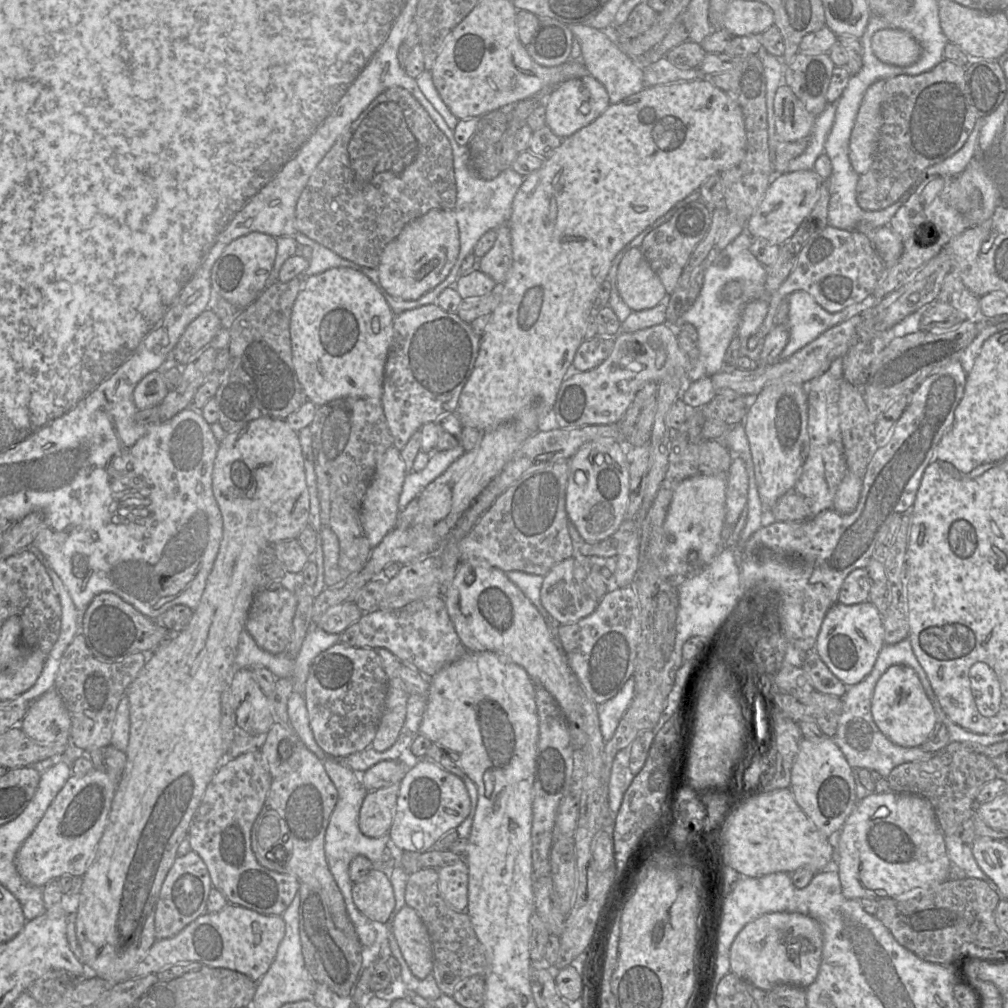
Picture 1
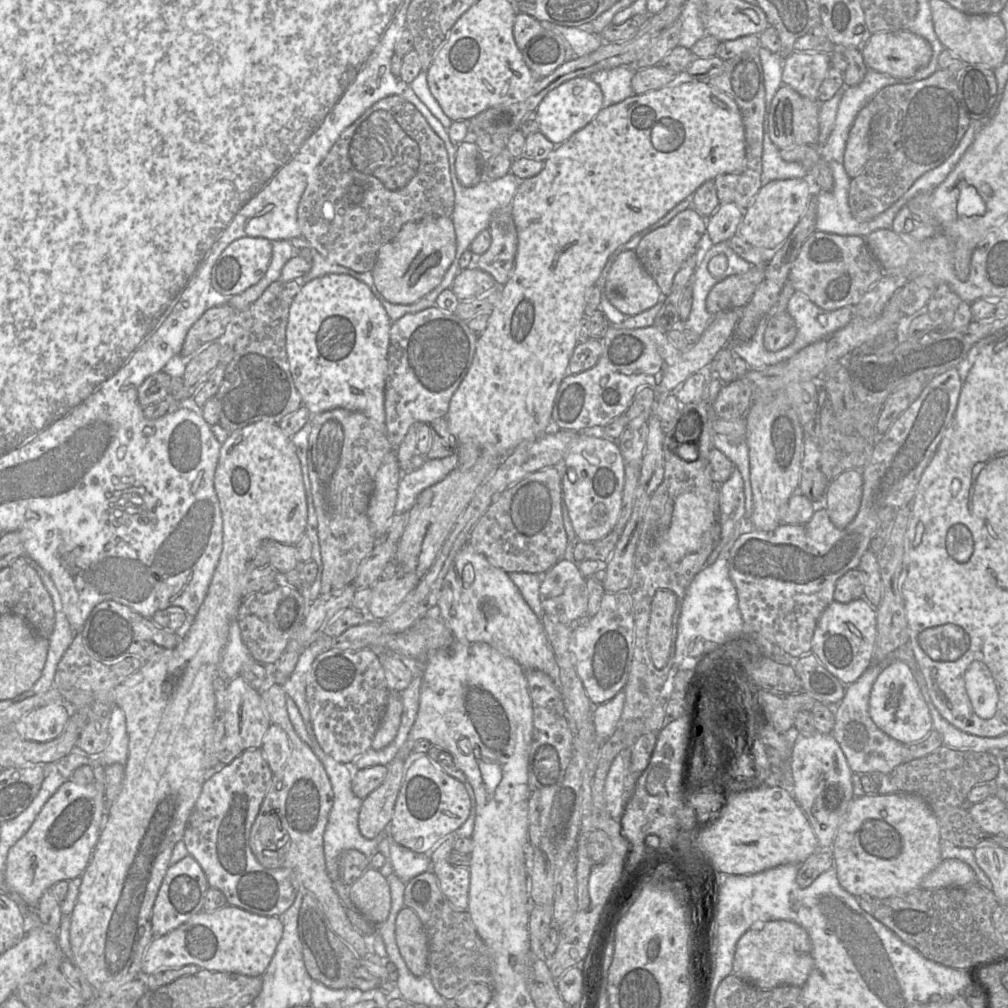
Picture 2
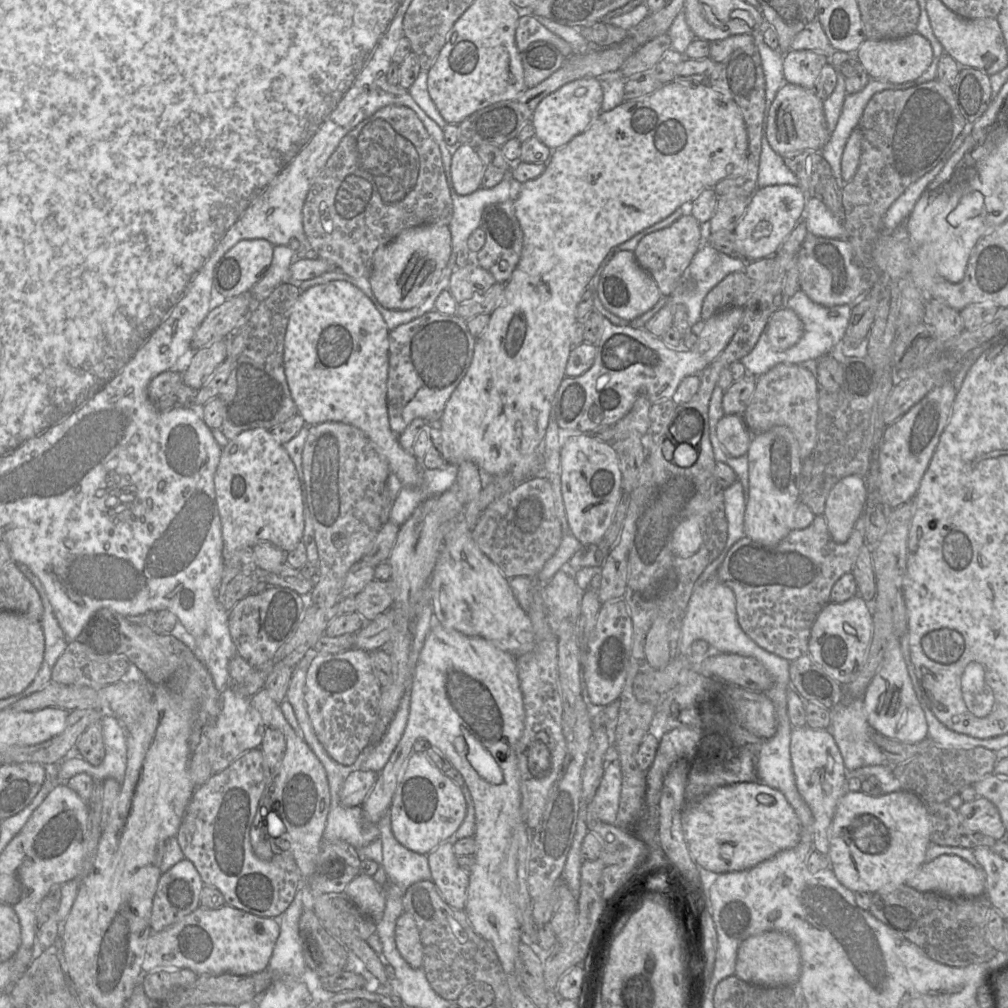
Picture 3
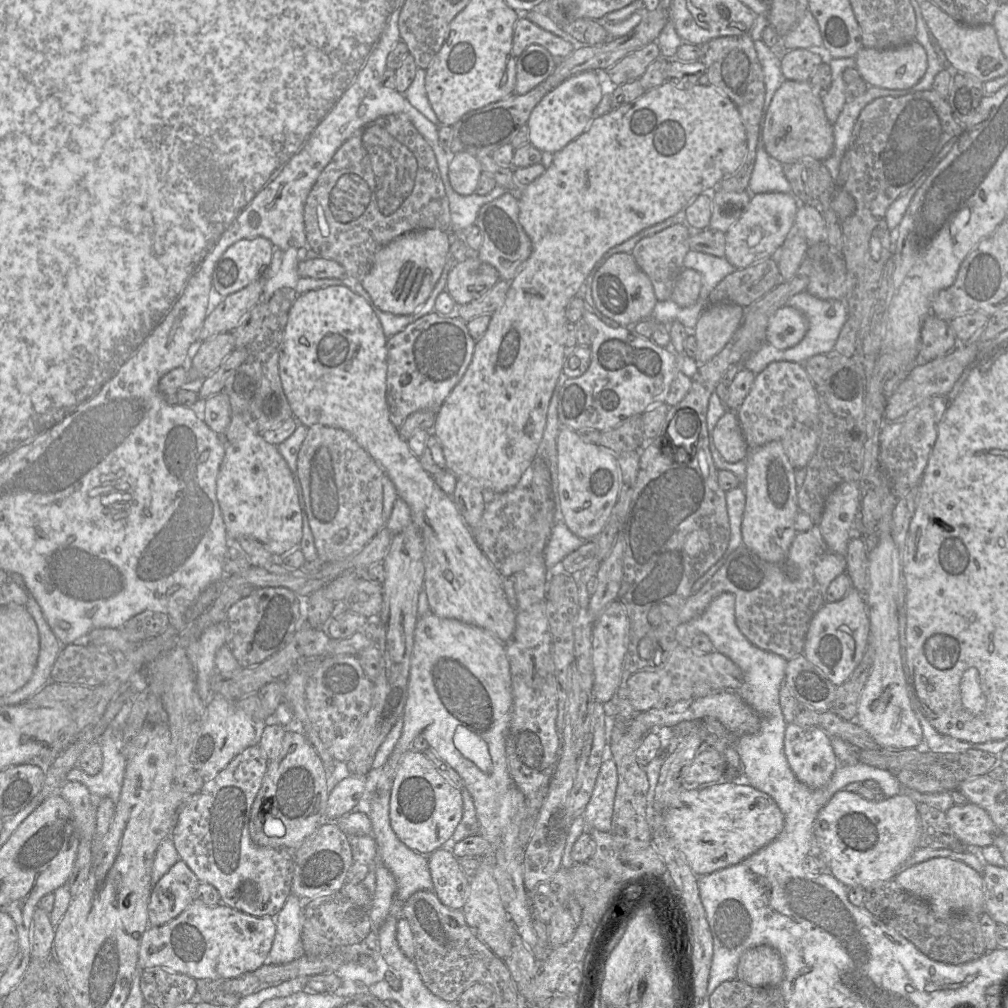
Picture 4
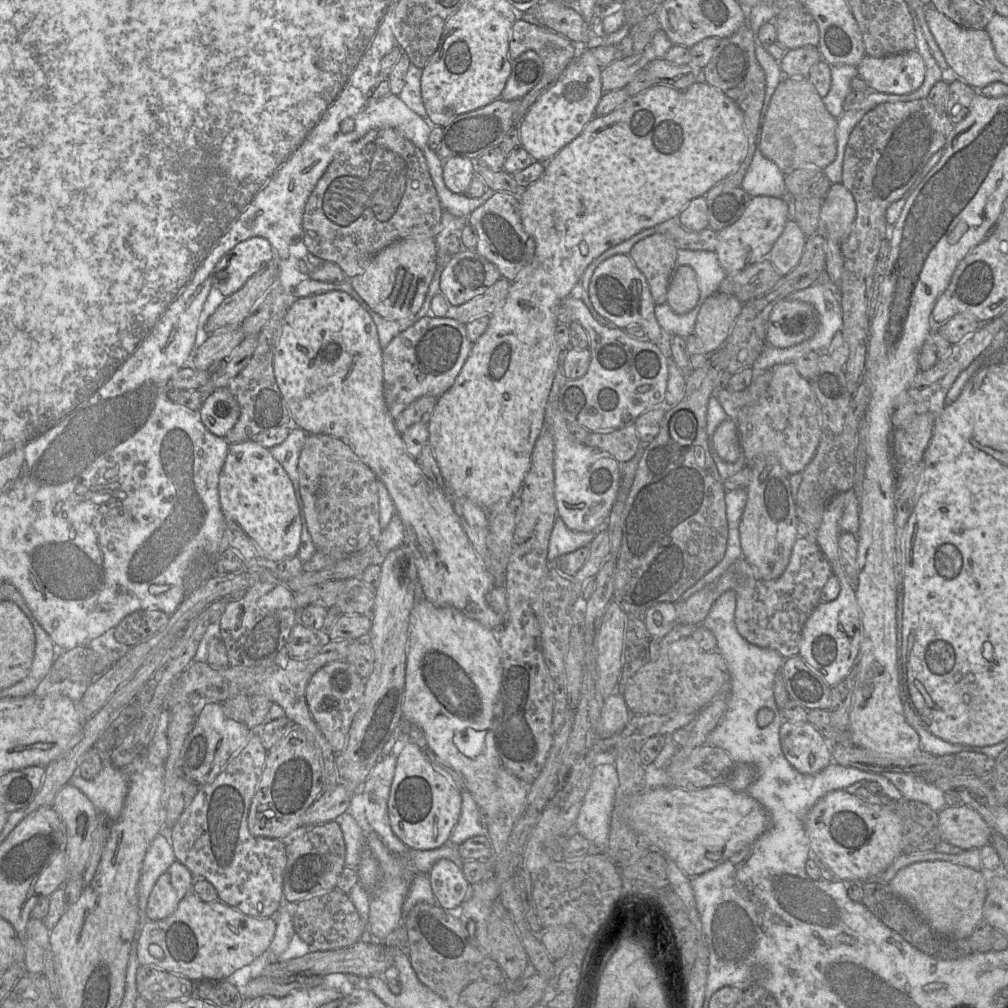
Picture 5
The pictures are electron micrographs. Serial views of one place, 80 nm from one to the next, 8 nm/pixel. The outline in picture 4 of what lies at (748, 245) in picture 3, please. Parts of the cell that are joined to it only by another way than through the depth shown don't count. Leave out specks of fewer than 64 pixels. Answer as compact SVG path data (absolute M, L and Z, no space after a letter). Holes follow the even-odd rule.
M766 192L752 194L747 210L725 233L725 258L736 268L743 269L769 257L775 257L795 227L800 203L792 193Z

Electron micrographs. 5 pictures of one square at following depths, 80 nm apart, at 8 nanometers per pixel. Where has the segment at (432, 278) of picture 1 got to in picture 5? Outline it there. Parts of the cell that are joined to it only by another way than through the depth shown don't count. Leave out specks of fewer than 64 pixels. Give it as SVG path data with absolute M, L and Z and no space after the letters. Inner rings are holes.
M411 236L383 249L363 273L348 280L372 310L387 320L401 320L419 312L436 269L437 248L434 237Z

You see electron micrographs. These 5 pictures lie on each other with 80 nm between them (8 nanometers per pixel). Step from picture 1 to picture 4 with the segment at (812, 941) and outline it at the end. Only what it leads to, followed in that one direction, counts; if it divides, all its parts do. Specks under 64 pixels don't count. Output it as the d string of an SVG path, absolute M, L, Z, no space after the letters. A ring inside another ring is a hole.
M769 945L750 948L739 959L736 978L755 987L778 987L784 978L783 960Z

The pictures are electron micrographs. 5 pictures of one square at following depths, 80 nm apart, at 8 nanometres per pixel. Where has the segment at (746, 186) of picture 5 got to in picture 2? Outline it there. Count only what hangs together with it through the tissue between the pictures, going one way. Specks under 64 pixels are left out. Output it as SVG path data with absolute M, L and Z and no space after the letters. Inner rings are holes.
M766 122L763 155L762 155L762 184L774 180L793 178L807 178L809 172L802 164L784 161L780 156L780 149L771 141L769 135L769 122Z

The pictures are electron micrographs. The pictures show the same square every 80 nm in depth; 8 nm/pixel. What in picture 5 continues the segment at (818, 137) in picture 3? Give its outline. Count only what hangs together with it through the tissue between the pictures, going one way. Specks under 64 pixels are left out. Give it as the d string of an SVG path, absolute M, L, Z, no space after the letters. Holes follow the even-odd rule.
M783 77L774 91L766 114L760 149L788 174L804 167L824 170L836 158L838 119L826 109L823 98L808 78Z

